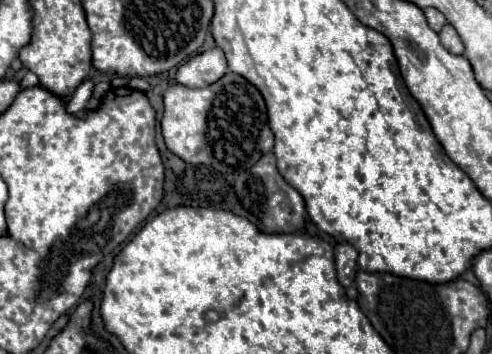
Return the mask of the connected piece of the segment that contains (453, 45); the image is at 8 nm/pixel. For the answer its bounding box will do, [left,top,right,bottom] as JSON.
[440,24,464,54]

